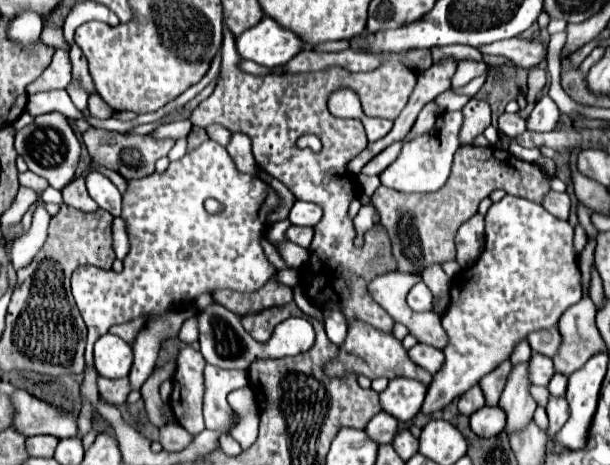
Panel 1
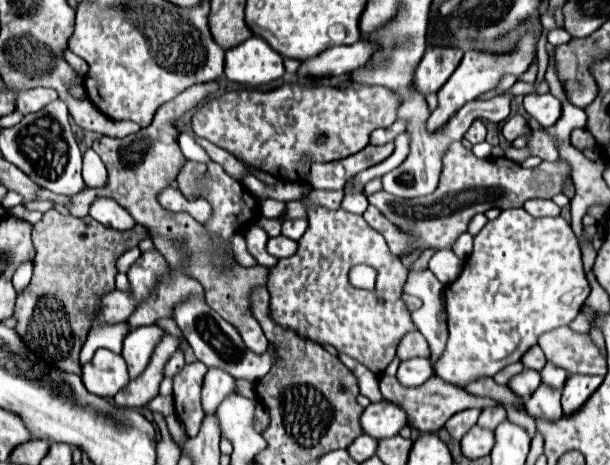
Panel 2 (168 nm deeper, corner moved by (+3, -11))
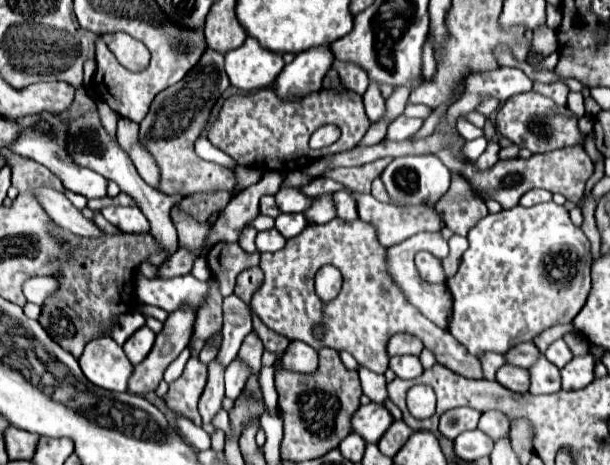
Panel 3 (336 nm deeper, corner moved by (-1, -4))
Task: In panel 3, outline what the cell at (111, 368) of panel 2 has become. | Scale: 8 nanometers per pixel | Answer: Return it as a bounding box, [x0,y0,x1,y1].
[79,337,133,391]

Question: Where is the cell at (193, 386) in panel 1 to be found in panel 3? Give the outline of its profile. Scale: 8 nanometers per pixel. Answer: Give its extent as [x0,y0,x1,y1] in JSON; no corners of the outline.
[163,357,207,425]

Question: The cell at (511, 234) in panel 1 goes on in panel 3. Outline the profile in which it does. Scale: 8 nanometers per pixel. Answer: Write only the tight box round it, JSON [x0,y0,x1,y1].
[447,201,591,355]

